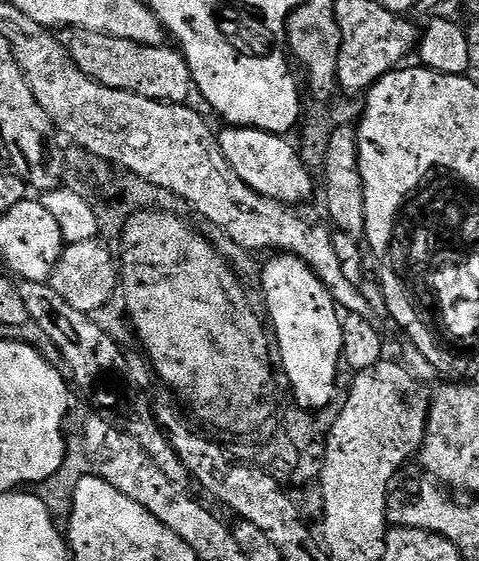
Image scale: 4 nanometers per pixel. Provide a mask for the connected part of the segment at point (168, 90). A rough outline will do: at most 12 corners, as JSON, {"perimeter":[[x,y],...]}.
{"perimeter":[[84,28],[58,38],[98,84],[172,104],[193,96],[178,47]]}

